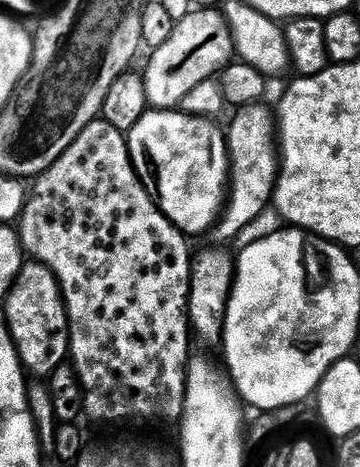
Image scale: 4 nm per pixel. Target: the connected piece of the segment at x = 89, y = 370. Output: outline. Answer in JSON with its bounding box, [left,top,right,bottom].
[21,117,193,420]

